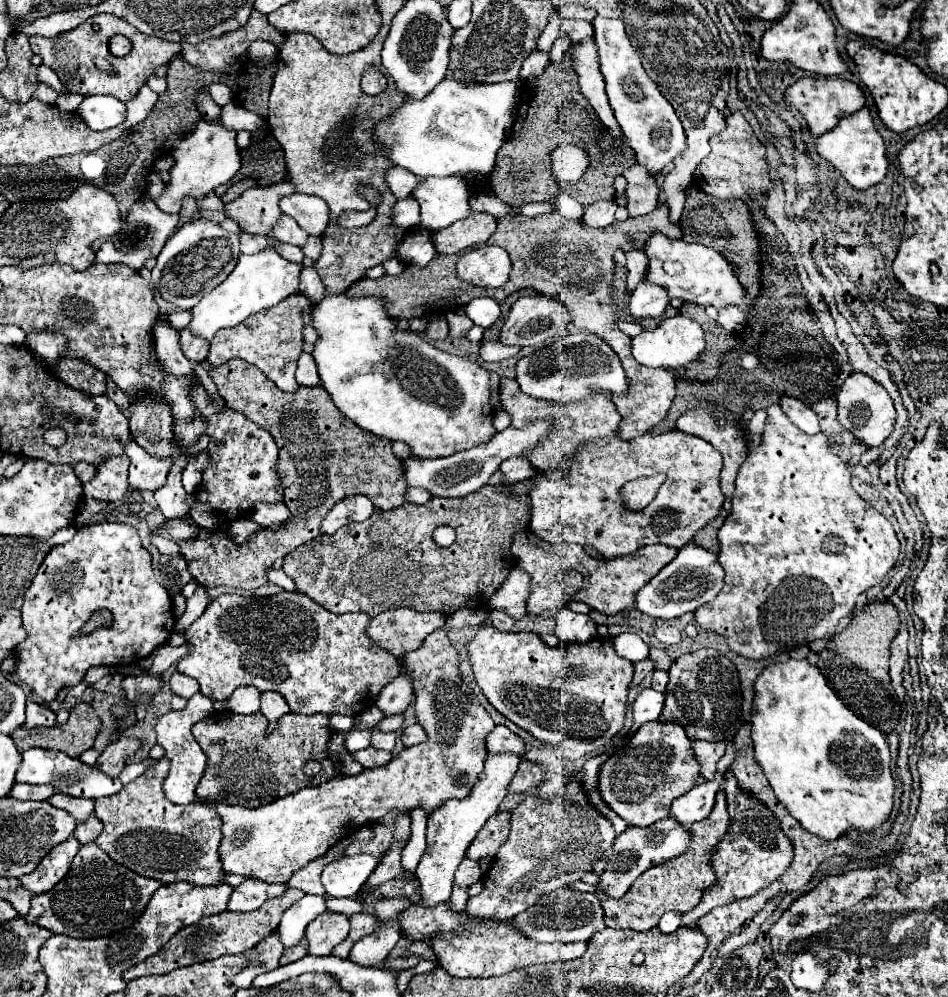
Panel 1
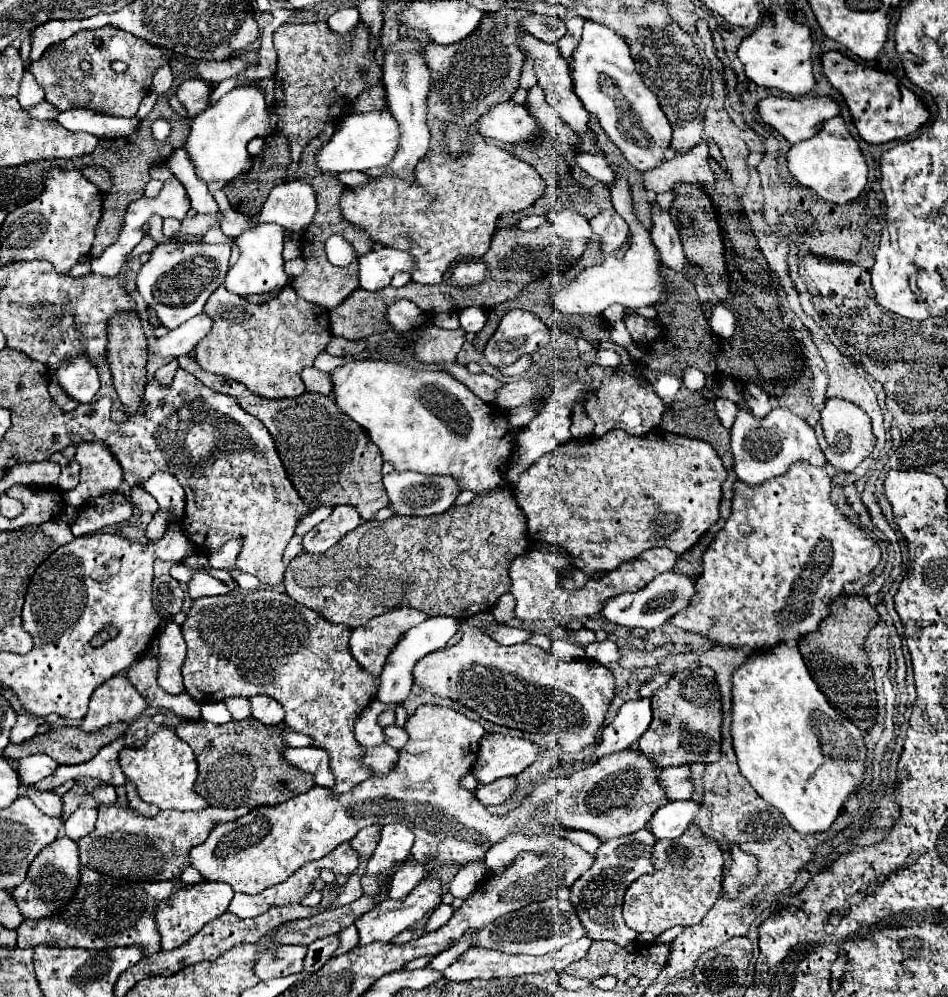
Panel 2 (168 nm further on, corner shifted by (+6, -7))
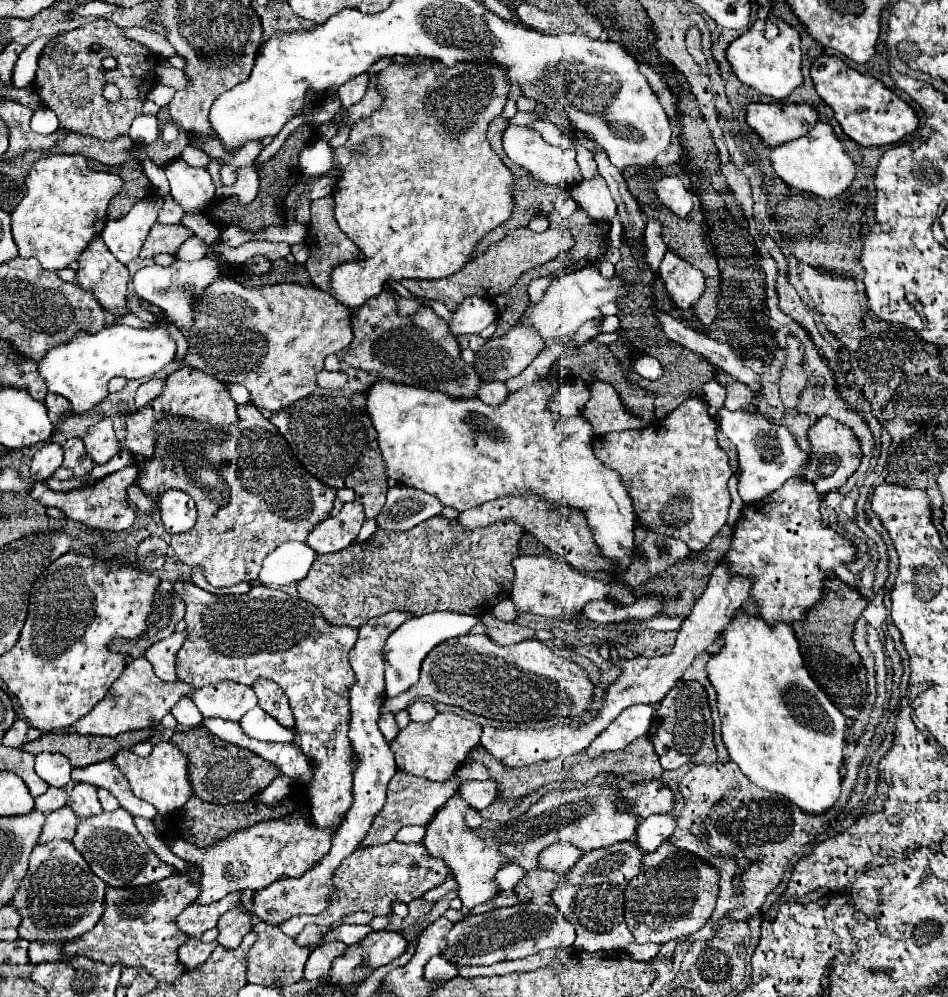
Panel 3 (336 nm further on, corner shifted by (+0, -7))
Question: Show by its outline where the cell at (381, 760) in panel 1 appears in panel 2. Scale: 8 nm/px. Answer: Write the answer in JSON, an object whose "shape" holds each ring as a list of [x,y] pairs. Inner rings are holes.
{"shape":[[[266,589],[194,599],[182,625],[182,633],[188,645],[182,665],[184,689],[196,703],[214,703],[232,695],[248,699],[254,695],[270,695],[282,703],[286,711],[284,721],[298,733],[312,737],[312,745],[328,753],[330,769],[336,777],[336,783],[330,787],[332,795],[348,793],[352,787],[368,779],[366,767],[360,767],[362,745],[354,739],[354,721],[376,697],[378,677],[366,675],[366,671],[354,663],[348,649],[348,637],[352,631],[346,625],[332,625],[286,593]]]}

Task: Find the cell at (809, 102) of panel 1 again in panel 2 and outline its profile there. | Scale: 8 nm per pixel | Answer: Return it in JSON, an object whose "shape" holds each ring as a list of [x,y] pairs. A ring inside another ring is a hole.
{"shape":[[[766,97],[756,107],[760,119],[776,129],[788,143],[800,143],[814,137],[826,119],[832,119],[840,113],[840,107],[830,97]]]}

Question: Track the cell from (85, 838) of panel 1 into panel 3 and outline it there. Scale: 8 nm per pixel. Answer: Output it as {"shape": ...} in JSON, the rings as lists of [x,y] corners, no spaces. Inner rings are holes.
{"shape":[[[76,783],[74,789],[70,791],[70,807],[74,809],[78,819],[100,815],[102,807],[96,797],[96,787],[88,783]]]}

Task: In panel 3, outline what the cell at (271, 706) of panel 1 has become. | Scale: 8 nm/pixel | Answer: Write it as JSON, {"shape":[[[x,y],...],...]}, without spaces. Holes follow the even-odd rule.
{"shape":[[[260,679],[260,681],[254,683],[252,689],[254,689],[256,697],[258,697],[258,707],[262,707],[268,715],[272,715],[280,725],[284,725],[284,727],[294,725],[288,699],[286,699],[284,691],[274,681]]]}

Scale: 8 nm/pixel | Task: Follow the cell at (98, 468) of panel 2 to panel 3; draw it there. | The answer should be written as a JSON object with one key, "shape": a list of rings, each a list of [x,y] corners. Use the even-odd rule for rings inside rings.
{"shape":[[[104,419],[104,421],[96,423],[94,427],[90,427],[82,441],[84,441],[86,453],[90,455],[94,465],[108,463],[120,451],[120,443],[114,437],[110,419]]]}

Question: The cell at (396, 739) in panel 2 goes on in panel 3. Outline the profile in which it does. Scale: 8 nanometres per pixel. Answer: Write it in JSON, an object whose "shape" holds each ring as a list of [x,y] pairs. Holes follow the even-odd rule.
{"shape":[[[388,713],[388,715],[380,715],[378,725],[380,725],[380,731],[382,731],[382,735],[386,737],[386,741],[388,741],[388,743],[390,743],[392,739],[396,739],[396,735],[400,733],[400,727],[396,725],[396,721],[394,721],[394,715],[392,715],[392,713]]]}

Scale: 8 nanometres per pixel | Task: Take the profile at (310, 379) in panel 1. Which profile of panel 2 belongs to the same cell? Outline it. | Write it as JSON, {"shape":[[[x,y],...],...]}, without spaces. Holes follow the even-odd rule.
{"shape":[[[306,367],[302,371],[302,381],[304,381],[304,385],[306,385],[308,391],[322,393],[322,395],[330,395],[330,391],[334,387],[330,373],[322,373],[322,371],[314,369],[314,367]]]}

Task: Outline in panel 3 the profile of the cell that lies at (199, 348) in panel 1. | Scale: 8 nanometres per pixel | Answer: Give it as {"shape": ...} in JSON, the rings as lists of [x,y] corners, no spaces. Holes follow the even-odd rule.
{"shape":[[[152,377],[150,381],[142,383],[136,391],[136,399],[134,399],[134,405],[140,409],[140,407],[146,407],[152,399],[156,399],[156,395],[160,395],[160,391],[164,389],[164,379],[156,379]]]}

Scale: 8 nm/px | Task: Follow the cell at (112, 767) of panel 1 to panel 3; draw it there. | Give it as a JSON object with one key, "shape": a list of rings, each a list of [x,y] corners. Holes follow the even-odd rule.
{"shape":[[[66,805],[58,811],[52,811],[46,817],[46,823],[44,823],[44,829],[40,835],[40,843],[52,841],[52,839],[68,839],[70,841],[72,835],[76,835],[76,823],[78,823],[78,819],[70,805]]]}

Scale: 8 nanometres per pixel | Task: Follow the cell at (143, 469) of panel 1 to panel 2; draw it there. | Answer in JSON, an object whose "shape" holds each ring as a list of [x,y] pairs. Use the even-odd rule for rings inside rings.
{"shape":[[[166,473],[152,475],[150,479],[146,479],[146,483],[142,483],[142,487],[158,501],[162,511],[168,511],[168,525],[174,525],[176,521],[182,519],[184,515],[184,489],[180,487],[180,483]]]}

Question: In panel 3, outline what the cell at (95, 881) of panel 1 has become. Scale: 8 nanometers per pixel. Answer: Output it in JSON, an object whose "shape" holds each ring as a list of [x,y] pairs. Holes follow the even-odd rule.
{"shape":[[[180,873],[148,887],[106,887],[104,913],[92,931],[68,943],[30,943],[28,959],[38,965],[44,961],[66,961],[74,955],[86,955],[102,963],[144,967],[158,981],[174,981],[176,975],[184,971],[176,959],[176,949],[182,945],[180,939],[184,939],[184,933],[176,927],[176,917],[196,899],[198,893],[200,885]]]}

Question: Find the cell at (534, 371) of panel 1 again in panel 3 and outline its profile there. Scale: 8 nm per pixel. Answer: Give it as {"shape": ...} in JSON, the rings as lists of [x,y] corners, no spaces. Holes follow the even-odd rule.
{"shape":[[[496,381],[484,383],[478,391],[478,399],[488,405],[500,405],[500,403],[504,403],[504,399],[508,399],[508,395],[510,395],[508,387],[504,383],[496,383]]]}

